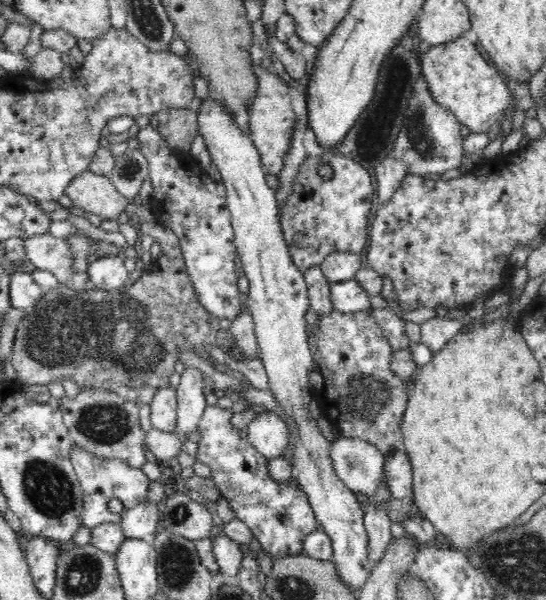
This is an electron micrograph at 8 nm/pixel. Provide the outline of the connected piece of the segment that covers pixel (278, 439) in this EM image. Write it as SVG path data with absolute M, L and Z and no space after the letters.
M275 412L257 414L245 429L249 443L268 459L281 456L289 444L289 427Z

